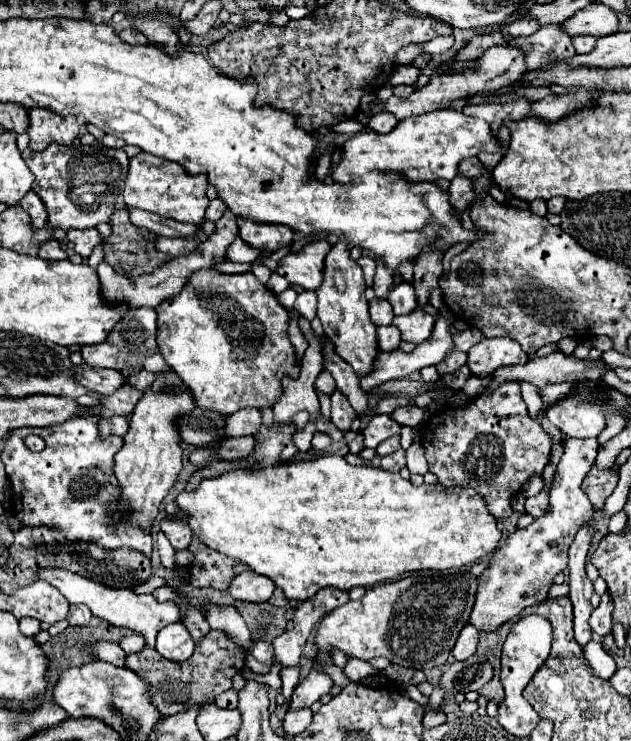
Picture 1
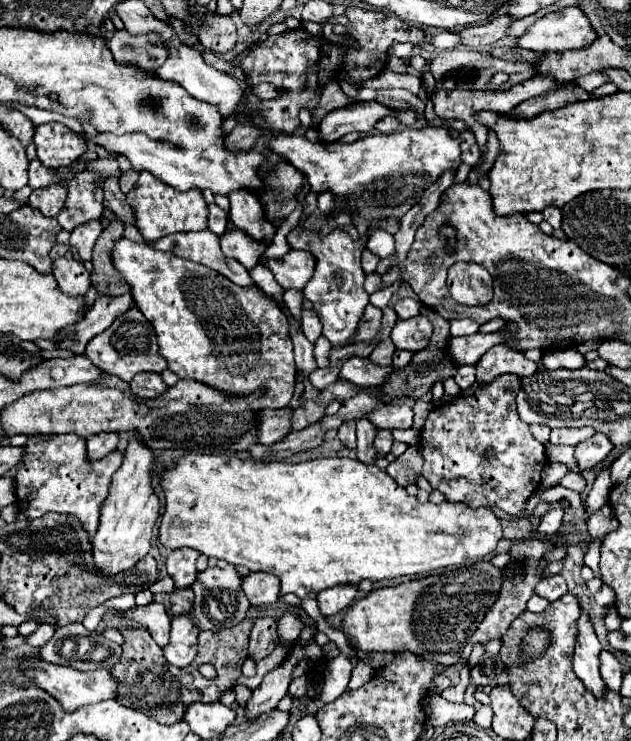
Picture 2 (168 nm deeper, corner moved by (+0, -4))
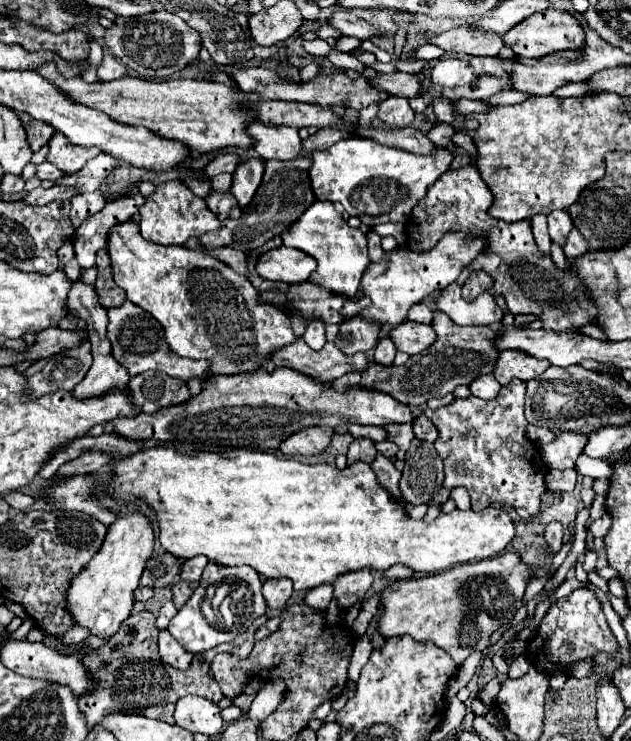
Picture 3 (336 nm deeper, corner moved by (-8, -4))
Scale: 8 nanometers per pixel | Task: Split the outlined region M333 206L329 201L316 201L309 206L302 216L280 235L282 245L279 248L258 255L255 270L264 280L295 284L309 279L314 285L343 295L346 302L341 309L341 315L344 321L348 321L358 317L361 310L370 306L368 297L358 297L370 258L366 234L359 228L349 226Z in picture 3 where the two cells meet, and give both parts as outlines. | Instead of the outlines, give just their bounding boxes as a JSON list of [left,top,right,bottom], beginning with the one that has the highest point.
[[280,201,370,321],[255,246,316,284]]

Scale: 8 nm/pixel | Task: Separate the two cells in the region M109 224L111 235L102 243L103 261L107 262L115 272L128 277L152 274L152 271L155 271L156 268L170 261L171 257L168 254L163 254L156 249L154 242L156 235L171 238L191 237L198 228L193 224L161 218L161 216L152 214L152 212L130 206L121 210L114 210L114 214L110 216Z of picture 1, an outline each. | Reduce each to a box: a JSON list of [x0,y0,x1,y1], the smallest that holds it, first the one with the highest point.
[[126,206,198,238],[102,208,170,277]]

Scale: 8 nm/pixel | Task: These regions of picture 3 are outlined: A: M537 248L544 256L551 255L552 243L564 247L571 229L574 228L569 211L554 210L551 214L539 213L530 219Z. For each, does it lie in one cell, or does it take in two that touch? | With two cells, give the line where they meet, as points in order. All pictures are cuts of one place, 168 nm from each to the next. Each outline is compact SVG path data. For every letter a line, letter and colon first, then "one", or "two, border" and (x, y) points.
A: two, border (547, 215), (547, 232), (552, 242)

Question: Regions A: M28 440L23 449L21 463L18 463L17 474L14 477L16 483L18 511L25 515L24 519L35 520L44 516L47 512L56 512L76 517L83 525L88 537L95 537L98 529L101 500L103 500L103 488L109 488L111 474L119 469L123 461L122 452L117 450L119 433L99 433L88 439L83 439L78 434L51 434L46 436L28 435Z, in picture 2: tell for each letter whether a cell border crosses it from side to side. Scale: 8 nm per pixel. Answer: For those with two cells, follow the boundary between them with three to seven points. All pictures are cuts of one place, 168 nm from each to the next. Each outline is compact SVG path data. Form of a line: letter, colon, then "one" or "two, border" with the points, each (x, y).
A: two, border (86, 439), (86, 454), (93, 460), (99, 459), (115, 449)

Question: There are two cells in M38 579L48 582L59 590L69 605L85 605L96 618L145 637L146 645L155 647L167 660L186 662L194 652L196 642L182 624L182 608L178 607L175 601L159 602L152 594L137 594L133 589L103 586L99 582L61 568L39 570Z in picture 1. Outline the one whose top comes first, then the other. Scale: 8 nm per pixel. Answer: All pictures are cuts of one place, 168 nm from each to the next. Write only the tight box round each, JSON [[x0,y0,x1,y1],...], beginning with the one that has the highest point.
[[38,568,182,647],[155,621,196,662]]

